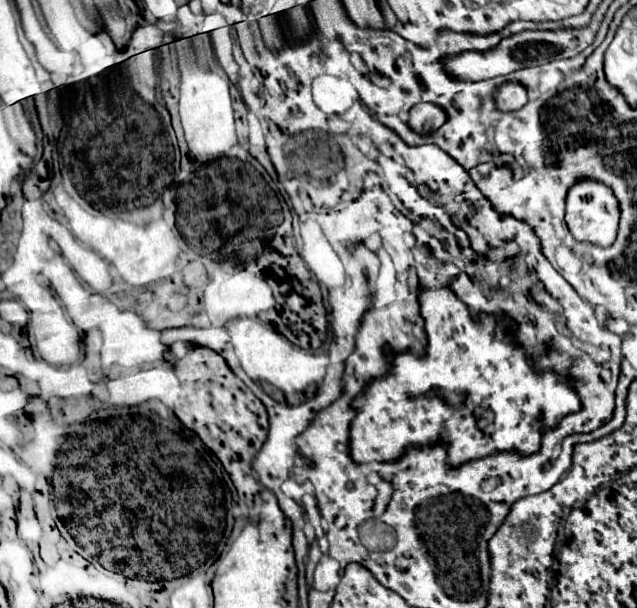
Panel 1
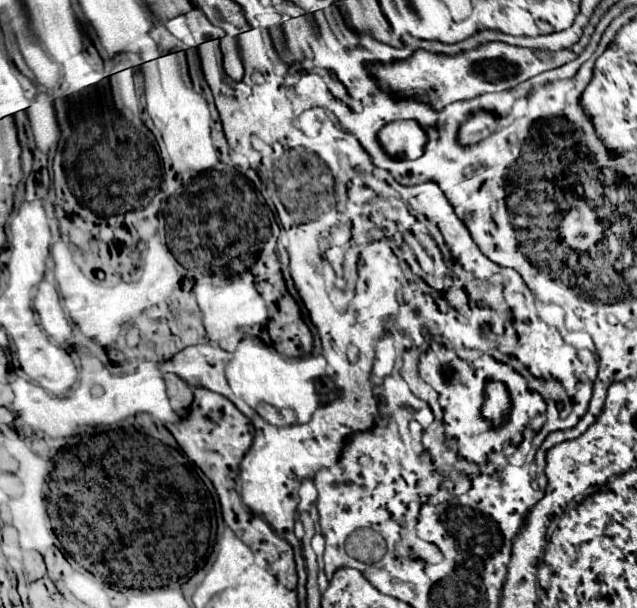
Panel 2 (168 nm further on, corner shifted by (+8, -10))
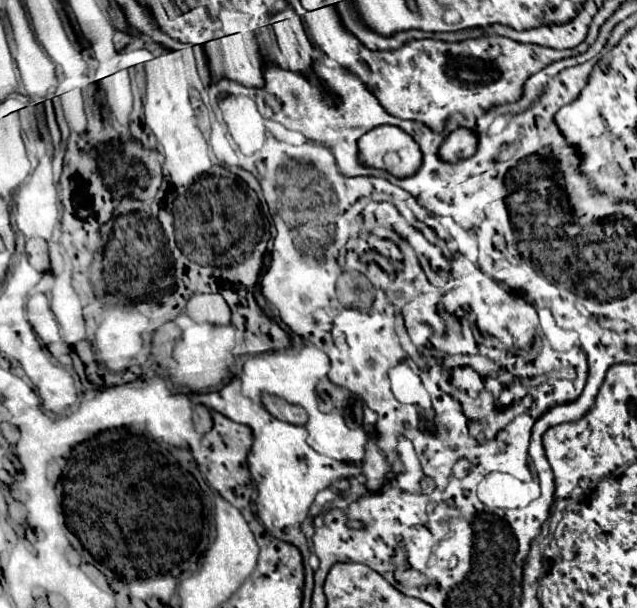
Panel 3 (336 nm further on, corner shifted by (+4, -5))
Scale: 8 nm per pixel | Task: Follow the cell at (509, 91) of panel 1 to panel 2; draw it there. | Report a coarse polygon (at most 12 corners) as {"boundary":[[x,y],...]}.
{"boundary":[[493,113],[471,115],[459,127],[459,143],[473,145],[495,131]]}

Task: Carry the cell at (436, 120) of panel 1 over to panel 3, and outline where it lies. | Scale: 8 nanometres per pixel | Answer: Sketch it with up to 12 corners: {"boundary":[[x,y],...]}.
{"boundary":[[383,124],[359,138],[359,158],[385,168],[383,156],[401,162],[389,172],[413,174],[421,150],[399,126]]}

